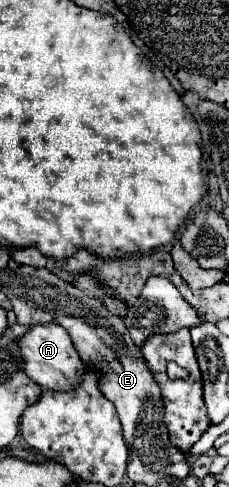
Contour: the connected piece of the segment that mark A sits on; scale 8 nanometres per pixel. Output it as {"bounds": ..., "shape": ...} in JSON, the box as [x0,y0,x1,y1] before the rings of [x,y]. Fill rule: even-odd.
{"bounds":[18,323,84,391],"shape":[[[54,323],[32,325],[22,337],[18,337],[18,351],[24,363],[24,373],[42,389],[54,389],[54,391],[72,389],[72,385],[80,381],[80,373],[84,371],[82,359],[78,357],[78,351],[74,349],[66,329]]]}

